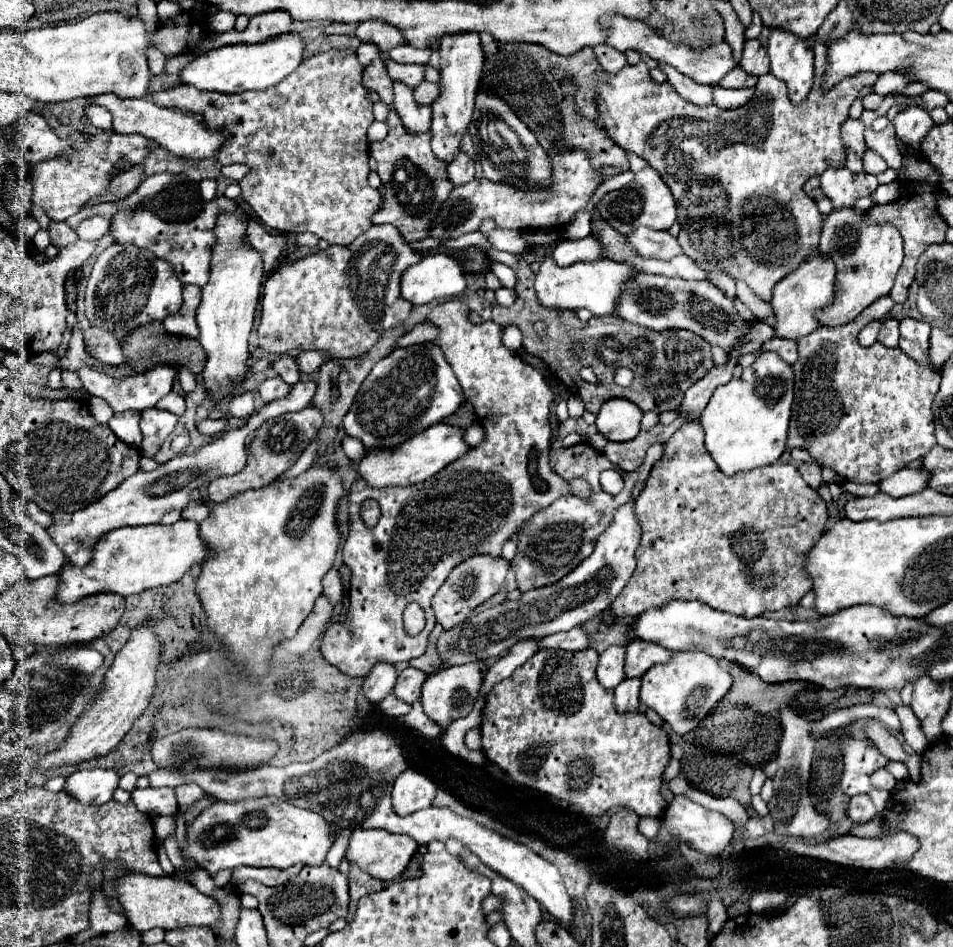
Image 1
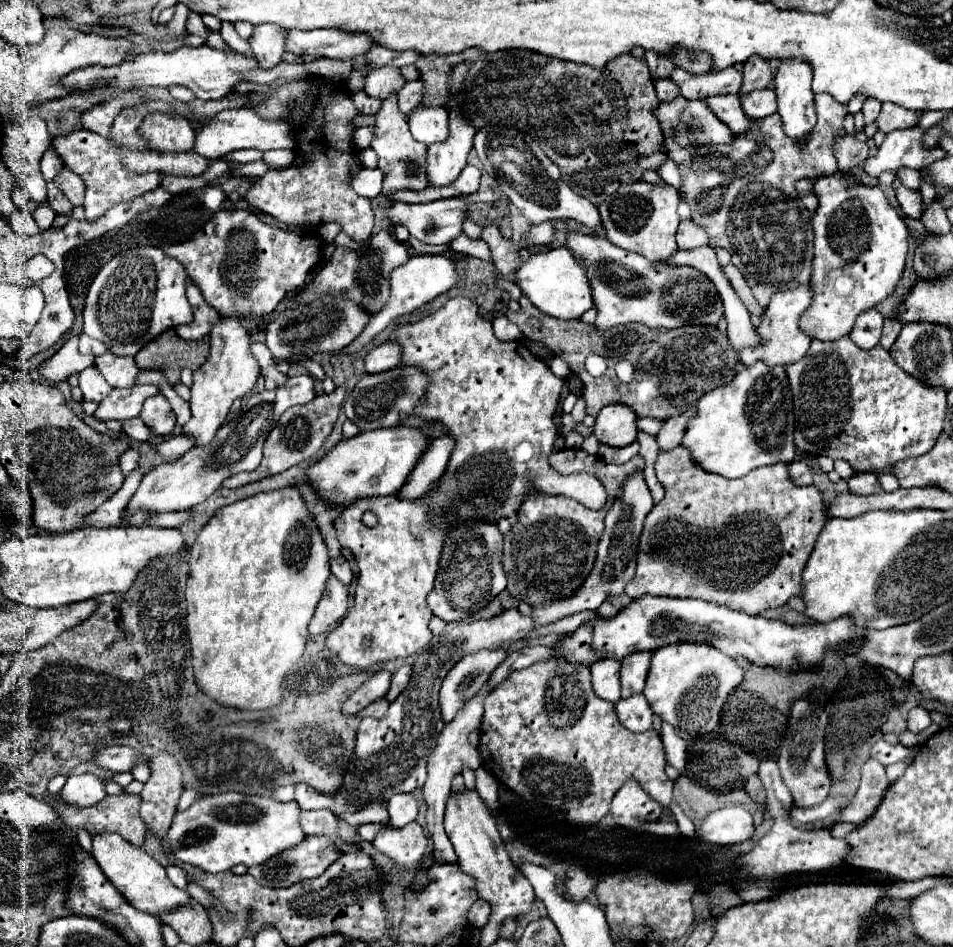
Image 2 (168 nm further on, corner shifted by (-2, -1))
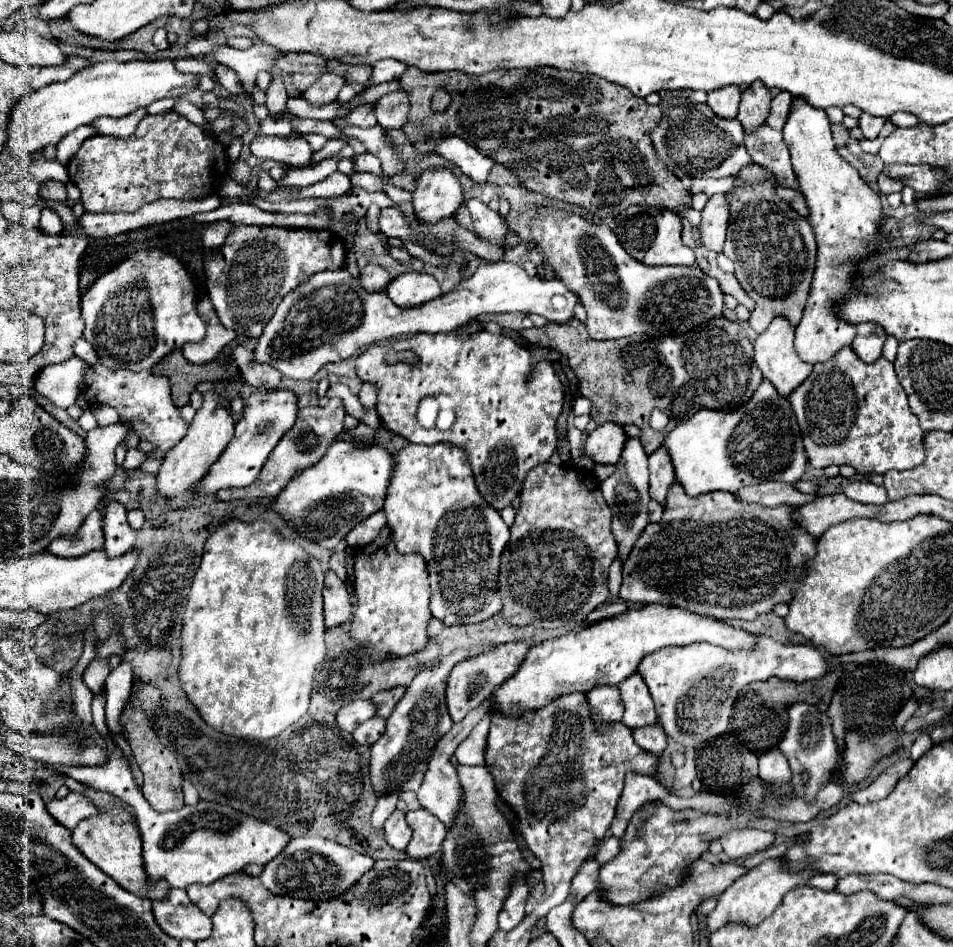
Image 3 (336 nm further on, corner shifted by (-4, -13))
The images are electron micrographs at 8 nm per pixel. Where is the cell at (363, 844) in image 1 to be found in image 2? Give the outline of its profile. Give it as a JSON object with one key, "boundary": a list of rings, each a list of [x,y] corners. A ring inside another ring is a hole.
{"boundary":[[[410,822],[398,830],[388,826],[380,836],[372,840],[372,846],[386,854],[396,866],[410,868],[420,862],[422,854],[426,852],[428,838],[418,822]]]}

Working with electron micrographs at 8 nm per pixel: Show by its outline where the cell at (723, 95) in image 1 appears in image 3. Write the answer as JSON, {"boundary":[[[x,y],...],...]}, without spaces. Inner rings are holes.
{"boundary":[[[780,92],[776,98],[772,98],[772,104],[770,104],[770,116],[766,118],[766,124],[770,128],[778,128],[782,130],[786,118],[788,118],[788,110],[790,110],[790,92]]]}

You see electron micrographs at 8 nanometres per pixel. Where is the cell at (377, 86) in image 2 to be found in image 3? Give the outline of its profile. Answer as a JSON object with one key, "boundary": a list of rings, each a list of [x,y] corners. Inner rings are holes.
{"boundary":[[[360,104],[360,106],[356,106],[346,118],[334,118],[334,124],[336,124],[336,126],[352,124],[352,126],[360,126],[360,128],[376,126],[378,120],[376,120],[376,116],[374,116],[374,104]]]}

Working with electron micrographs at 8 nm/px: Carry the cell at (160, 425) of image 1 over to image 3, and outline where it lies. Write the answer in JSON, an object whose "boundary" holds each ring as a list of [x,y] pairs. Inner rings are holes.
{"boundary":[[[104,364],[88,366],[84,372],[82,388],[88,404],[108,404],[116,408],[124,422],[132,422],[134,434],[140,436],[138,448],[148,456],[162,458],[170,448],[174,448],[186,434],[188,424],[178,416],[176,406],[170,398],[170,384],[164,376],[154,376],[150,370],[130,372],[130,370],[110,370]]]}

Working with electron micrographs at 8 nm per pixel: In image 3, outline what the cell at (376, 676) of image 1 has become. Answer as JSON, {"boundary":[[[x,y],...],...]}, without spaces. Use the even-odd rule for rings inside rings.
{"boundary":[[[356,700],[342,706],[336,714],[336,724],[344,732],[352,732],[358,724],[376,716],[376,704],[372,700]]]}

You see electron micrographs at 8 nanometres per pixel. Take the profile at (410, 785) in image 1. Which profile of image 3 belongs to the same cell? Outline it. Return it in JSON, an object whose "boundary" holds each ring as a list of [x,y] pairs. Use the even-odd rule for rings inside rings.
{"boundary":[[[394,810],[394,812],[388,816],[388,820],[384,822],[384,834],[386,834],[386,842],[388,842],[392,848],[404,852],[404,848],[406,848],[408,842],[410,842],[410,836],[412,836],[410,826],[406,824],[406,812]]]}

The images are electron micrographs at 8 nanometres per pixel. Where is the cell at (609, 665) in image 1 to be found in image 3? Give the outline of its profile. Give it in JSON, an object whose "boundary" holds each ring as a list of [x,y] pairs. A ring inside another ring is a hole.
{"boundary":[[[598,686],[592,688],[588,694],[588,702],[592,708],[594,720],[600,722],[620,722],[624,704],[616,686]]]}

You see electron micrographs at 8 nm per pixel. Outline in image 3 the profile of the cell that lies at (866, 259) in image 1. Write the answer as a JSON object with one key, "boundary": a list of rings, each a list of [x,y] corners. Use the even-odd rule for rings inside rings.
{"boundary":[[[796,96],[782,132],[792,154],[792,166],[800,190],[810,208],[810,224],[818,244],[814,280],[794,342],[798,356],[804,362],[816,364],[830,360],[842,346],[852,344],[856,326],[840,318],[838,304],[854,290],[854,278],[866,256],[866,246],[870,242],[880,242],[880,238],[890,240],[890,232],[884,230],[882,196],[860,178],[856,168],[840,158],[824,110],[810,108],[806,100],[798,100]]]}

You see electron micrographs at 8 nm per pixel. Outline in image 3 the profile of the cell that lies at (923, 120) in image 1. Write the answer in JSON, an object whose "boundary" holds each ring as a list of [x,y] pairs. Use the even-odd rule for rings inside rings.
{"boundary":[[[886,172],[878,174],[878,188],[882,194],[890,194],[890,192],[900,192],[904,188],[904,184],[900,180],[890,180],[890,176],[886,176]]]}

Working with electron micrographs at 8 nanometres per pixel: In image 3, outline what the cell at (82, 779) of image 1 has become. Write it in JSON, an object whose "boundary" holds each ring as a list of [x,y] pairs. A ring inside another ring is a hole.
{"boundary":[[[70,792],[62,800],[48,802],[46,808],[60,824],[64,824],[70,830],[76,828],[78,822],[98,814],[98,806],[90,798],[86,798],[84,794],[74,794],[74,792]]]}

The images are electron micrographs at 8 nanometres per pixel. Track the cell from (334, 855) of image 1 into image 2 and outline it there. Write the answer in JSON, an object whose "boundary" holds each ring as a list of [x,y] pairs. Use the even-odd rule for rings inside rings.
{"boundary":[[[360,824],[358,826],[358,832],[360,832],[360,836],[364,838],[364,840],[374,840],[376,838],[376,834],[380,832],[380,830],[384,830],[386,828],[386,824]]]}

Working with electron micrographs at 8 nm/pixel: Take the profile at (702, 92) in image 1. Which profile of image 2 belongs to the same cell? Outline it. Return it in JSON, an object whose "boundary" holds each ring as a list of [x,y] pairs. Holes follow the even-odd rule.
{"boundary":[[[710,96],[706,98],[708,104],[712,104],[712,110],[732,128],[736,134],[744,134],[754,126],[754,120],[744,114],[740,98],[738,96]]]}

